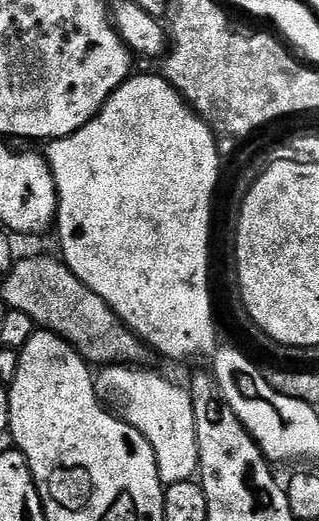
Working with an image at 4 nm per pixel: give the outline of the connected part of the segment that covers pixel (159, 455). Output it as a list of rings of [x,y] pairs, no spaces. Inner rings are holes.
[[[107,365],[96,374],[95,384],[98,394],[110,393],[121,404],[120,416],[147,443],[151,443],[151,451],[155,451],[155,463],[159,467],[159,479],[164,486],[192,481],[199,473],[199,439],[195,439],[195,407],[191,403],[188,388],[176,385],[157,373],[152,373],[149,367],[134,367],[131,365]]]

